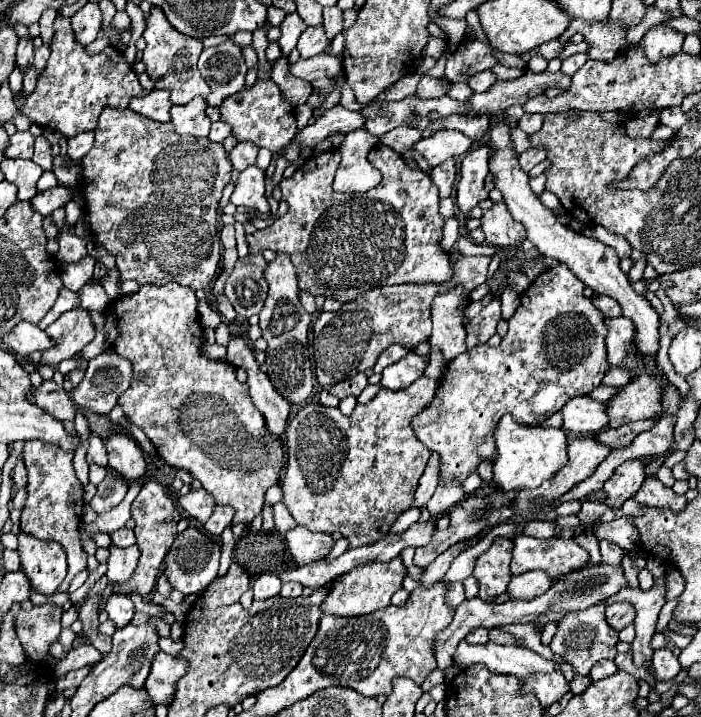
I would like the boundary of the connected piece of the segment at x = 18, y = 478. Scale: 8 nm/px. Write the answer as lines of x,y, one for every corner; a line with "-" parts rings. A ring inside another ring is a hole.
17,458
17,464
13,468
13,482
17,488
23,488
27,484
27,468
23,466
23,458

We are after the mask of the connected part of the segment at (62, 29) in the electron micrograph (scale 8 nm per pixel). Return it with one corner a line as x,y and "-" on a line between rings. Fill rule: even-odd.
57,16
55,36
51,42
51,58
47,60
45,70
37,78
37,86
31,94
19,92
13,96
19,114
25,114
33,124
39,124
49,130
57,130
67,138
73,138
79,132
95,130
97,118
105,106
127,108
133,96
145,96
147,90
139,84
135,70
127,64
125,56
113,46
107,46
99,54
89,56
87,48
81,42
75,42
69,18

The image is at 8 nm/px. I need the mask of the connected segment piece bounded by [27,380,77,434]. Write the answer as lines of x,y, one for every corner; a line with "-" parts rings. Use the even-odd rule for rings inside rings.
53,380
43,381
39,390
35,390
33,394
29,392
27,398
33,404
37,404
39,408
61,420
69,434
77,433
74,427
76,406
71,402
69,394
65,394
65,390
59,384
55,384

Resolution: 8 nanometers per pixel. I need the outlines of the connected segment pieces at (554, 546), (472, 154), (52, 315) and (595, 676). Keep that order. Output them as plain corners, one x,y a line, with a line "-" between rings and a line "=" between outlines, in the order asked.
519,534
513,548
511,574
523,574
529,570
543,570
557,582
559,578
581,570
589,562
589,552
583,550
575,538
531,538
=
479,146
467,152
467,156
461,160
461,172
457,182
457,206
463,214
469,214
471,208
475,208
481,200
489,196
489,192
483,188
483,182
487,178
489,166
489,148
=
61,288
59,298
57,298
57,302
55,302
53,310
51,310
47,316
43,316
43,320
39,322
39,326
45,330
45,328
47,328
47,324
55,322
63,312
71,310
73,306
77,306
77,294
75,294
75,292
71,292
71,290
67,290
67,288
=
603,660
603,662
597,662
593,668
591,668
591,680
601,680
601,678
609,678
613,674
617,674
617,666
613,660

